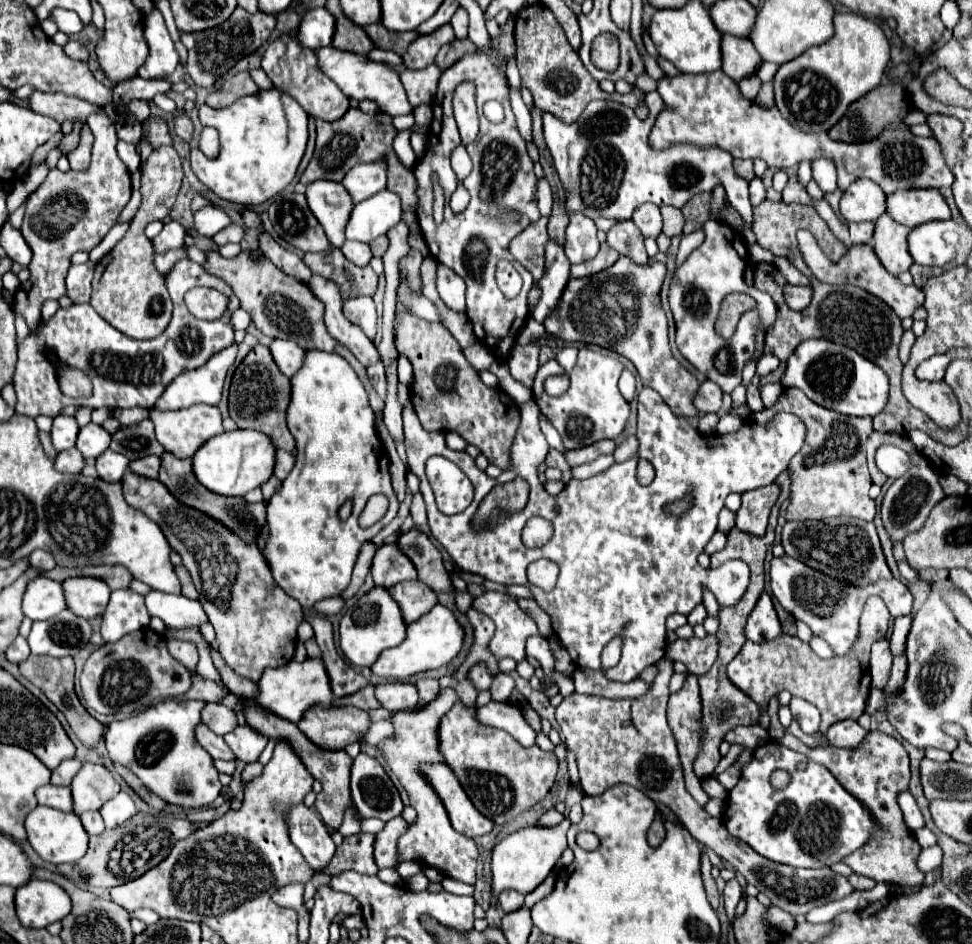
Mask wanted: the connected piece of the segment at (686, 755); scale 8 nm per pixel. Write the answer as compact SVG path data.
M687 674L683 688L677 694L671 694L671 698L669 698L667 718L669 718L669 726L675 734L679 756L683 762L686 788L701 806L705 806L709 796L703 792L701 780L693 772L693 760L695 760L699 746L701 746L699 708L701 708L701 698L699 698L697 676Z

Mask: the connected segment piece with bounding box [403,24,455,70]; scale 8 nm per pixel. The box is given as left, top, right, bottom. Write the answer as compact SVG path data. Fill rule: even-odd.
M445 24L441 28L437 28L435 32L431 34L425 34L425 36L419 36L415 42L409 44L407 52L403 54L403 62L407 68L411 70L421 70L429 64L433 64L439 48L443 44L449 44L453 42L453 30L451 30L451 24Z

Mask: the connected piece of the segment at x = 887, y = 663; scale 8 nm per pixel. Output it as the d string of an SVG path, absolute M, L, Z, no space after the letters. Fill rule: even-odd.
M877 640L871 648L871 678L873 678L873 688L883 690L887 686L887 678L891 672L891 650L887 640Z

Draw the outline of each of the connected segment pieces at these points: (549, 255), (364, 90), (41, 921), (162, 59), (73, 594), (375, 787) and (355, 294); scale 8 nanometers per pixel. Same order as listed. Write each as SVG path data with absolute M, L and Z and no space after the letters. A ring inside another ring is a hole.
M553 240L547 242L545 248L545 274L543 278L537 282L537 286L541 288L543 296L539 300L539 304L533 310L533 318L543 324L547 316L551 316L559 304L559 298L569 282L569 268L571 264L567 262L567 256L563 252L563 248L559 244L555 244Z
M333 46L327 48L319 48L317 50L319 56L319 66L321 70L341 88L341 92L347 98L355 98L355 100L373 100L381 112L391 114L391 116L401 116L401 114L411 114L413 106L409 104L403 84L399 80L399 74L383 64L383 62L373 62L367 56L359 56L353 52L345 52L345 50L337 50Z
M33 878L29 884L17 888L15 906L17 906L19 922L25 928L47 928L49 924L63 920L71 912L71 898L69 898L69 894L59 884L49 882L49 880Z
M155 8L144 21L144 37L149 42L149 58L139 68L141 78L169 78L179 64L179 54L171 40L161 12Z
M69 578L63 582L67 608L77 616L91 620L101 616L109 602L109 586L101 578Z
M361 752L351 766L351 798L363 818L379 818L383 822L401 816L401 796L381 768L381 764Z
M341 250L331 252L307 252L303 262L311 268L313 274L319 274L339 286L343 300L373 296L377 290L377 274L371 266L355 266L343 258Z

